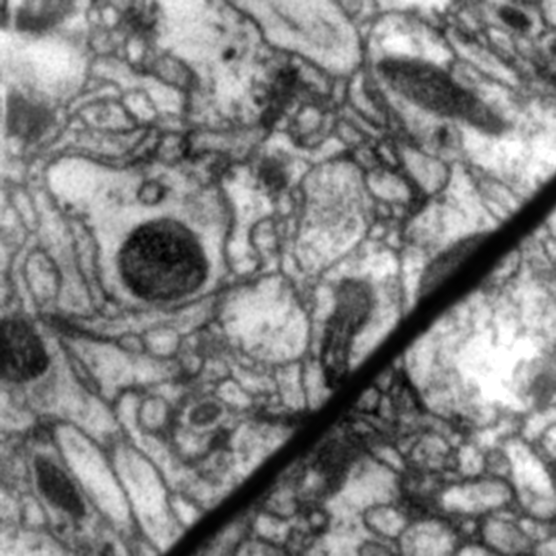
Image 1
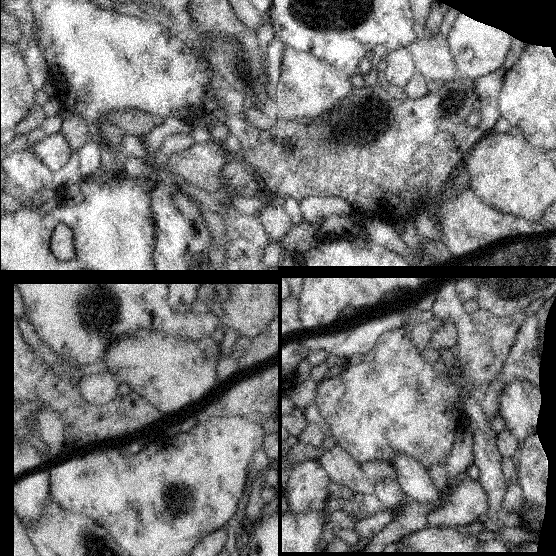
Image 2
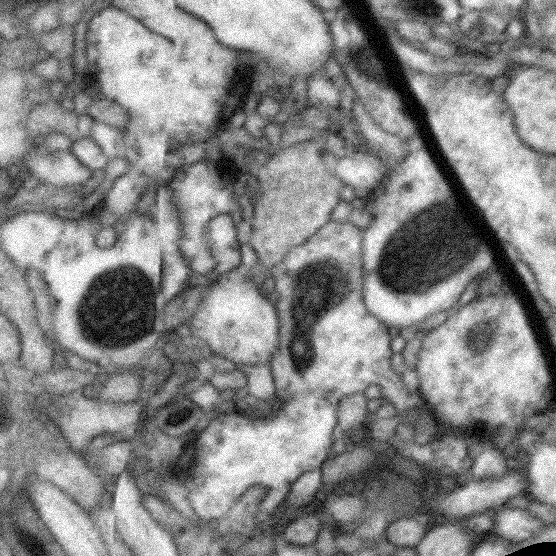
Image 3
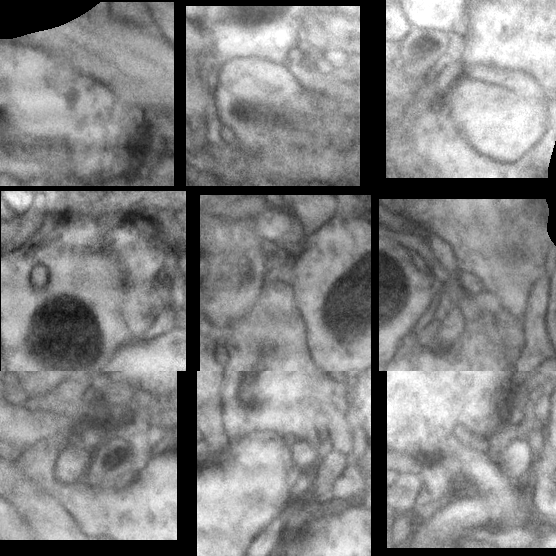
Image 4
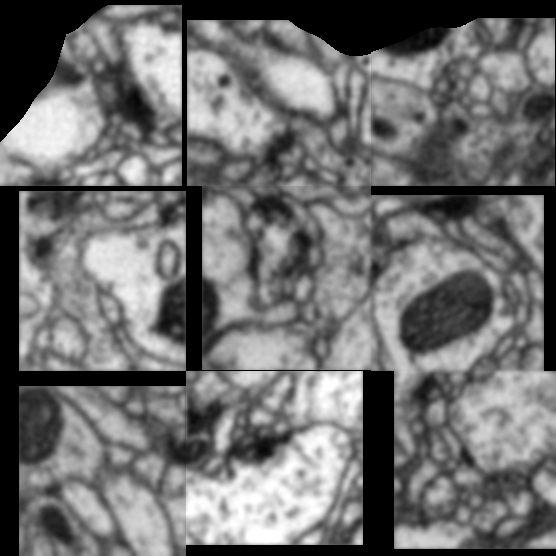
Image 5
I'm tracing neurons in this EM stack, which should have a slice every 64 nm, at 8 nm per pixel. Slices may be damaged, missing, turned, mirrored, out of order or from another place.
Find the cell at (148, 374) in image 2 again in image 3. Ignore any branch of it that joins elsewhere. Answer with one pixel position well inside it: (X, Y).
(237, 322)

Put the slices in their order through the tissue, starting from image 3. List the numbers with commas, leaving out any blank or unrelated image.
3, 1, 4, 5, 2

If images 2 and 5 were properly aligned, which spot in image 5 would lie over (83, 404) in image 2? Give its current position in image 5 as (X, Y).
(182, 410)

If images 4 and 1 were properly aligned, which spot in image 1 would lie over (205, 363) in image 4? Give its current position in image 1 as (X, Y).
(291, 307)

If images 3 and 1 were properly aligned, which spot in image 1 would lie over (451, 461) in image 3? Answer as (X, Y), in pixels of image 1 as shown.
(435, 457)

